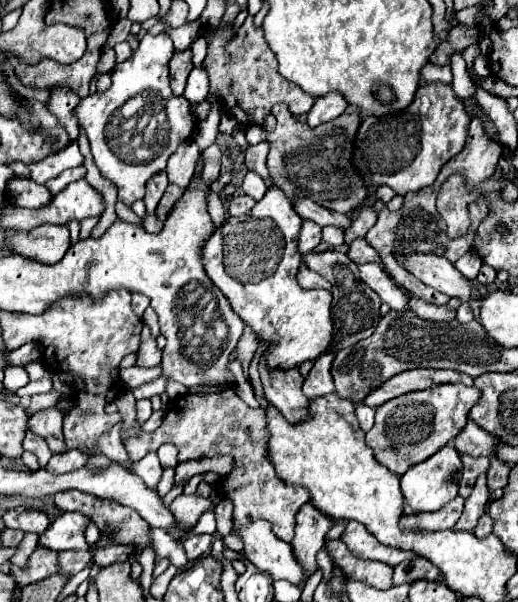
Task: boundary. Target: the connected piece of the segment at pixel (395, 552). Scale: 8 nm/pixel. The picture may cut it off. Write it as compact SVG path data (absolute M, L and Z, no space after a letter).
M347 522L341 540L345 542L345 546L359 558L367 558L367 560L379 560L385 562L389 566L397 566L403 560L411 560L415 558L413 552L409 550L399 550L399 548L391 548L381 544L363 524L359 522Z

